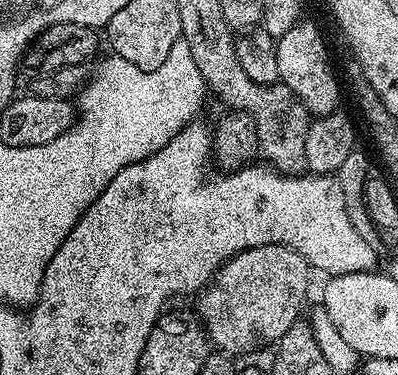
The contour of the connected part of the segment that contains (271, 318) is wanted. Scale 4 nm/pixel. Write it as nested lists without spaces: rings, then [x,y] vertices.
[[[276,244],[273,246],[254,246],[235,254],[222,269],[215,273],[211,283],[203,287],[199,298],[198,321],[207,331],[208,339],[216,351],[226,352],[232,356],[240,356],[246,350],[259,346],[262,342],[278,343],[294,322],[300,321],[299,309],[307,298],[307,273],[309,267],[306,260],[289,246]]]

